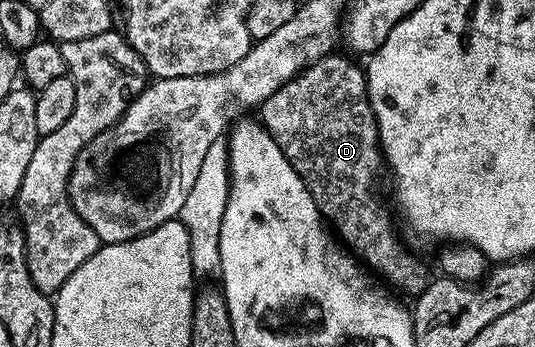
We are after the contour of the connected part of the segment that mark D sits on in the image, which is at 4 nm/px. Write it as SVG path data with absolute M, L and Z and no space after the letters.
M329 55L320 58L320 60L315 61L312 65L309 65L308 68L299 73L297 77L290 79L282 87L278 87L278 91L274 91L274 95L270 95L270 99L266 99L263 105L259 106L259 120L262 122L264 128L270 131L270 135L278 143L278 147L282 147L282 151L286 155L286 159L290 159L294 171L298 171L298 175L306 183L306 187L310 191L310 195L314 199L314 203L318 207L321 217L323 217L325 222L330 226L331 232L335 234L373 274L379 275L381 278L384 276L390 284L397 285L400 289L405 289L406 292L412 293L411 295L419 295L428 285L430 274L400 246L400 237L396 234L395 223L392 222L393 210L391 208L388 210L387 207L380 202L379 195L376 194L376 180L380 177L380 169L382 173L382 154L380 152L380 136L378 135L378 127L376 126L376 116L368 102L368 79L365 70L361 68L361 66L359 69L359 67L351 61L351 59L353 60L351 56L348 56L349 58L336 56L337 55Z

